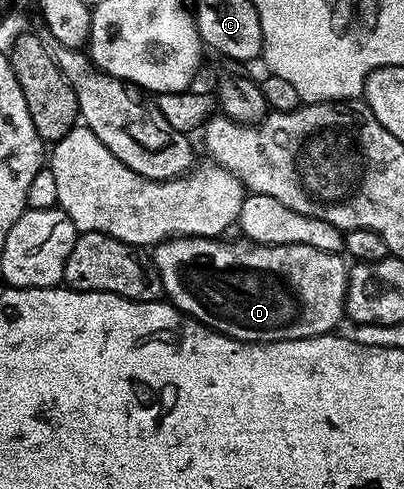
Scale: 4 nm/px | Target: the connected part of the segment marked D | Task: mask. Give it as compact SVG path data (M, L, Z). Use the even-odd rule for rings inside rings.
M179 235L176 239L166 239L156 244L152 248L151 258L163 281L163 292L168 302L213 331L244 343L310 339L336 332L340 328L337 326L341 319L346 318L345 294L349 284L349 267L340 254L311 249L311 245L268 247L262 243L240 242L232 243L229 237L204 239L194 235Z

